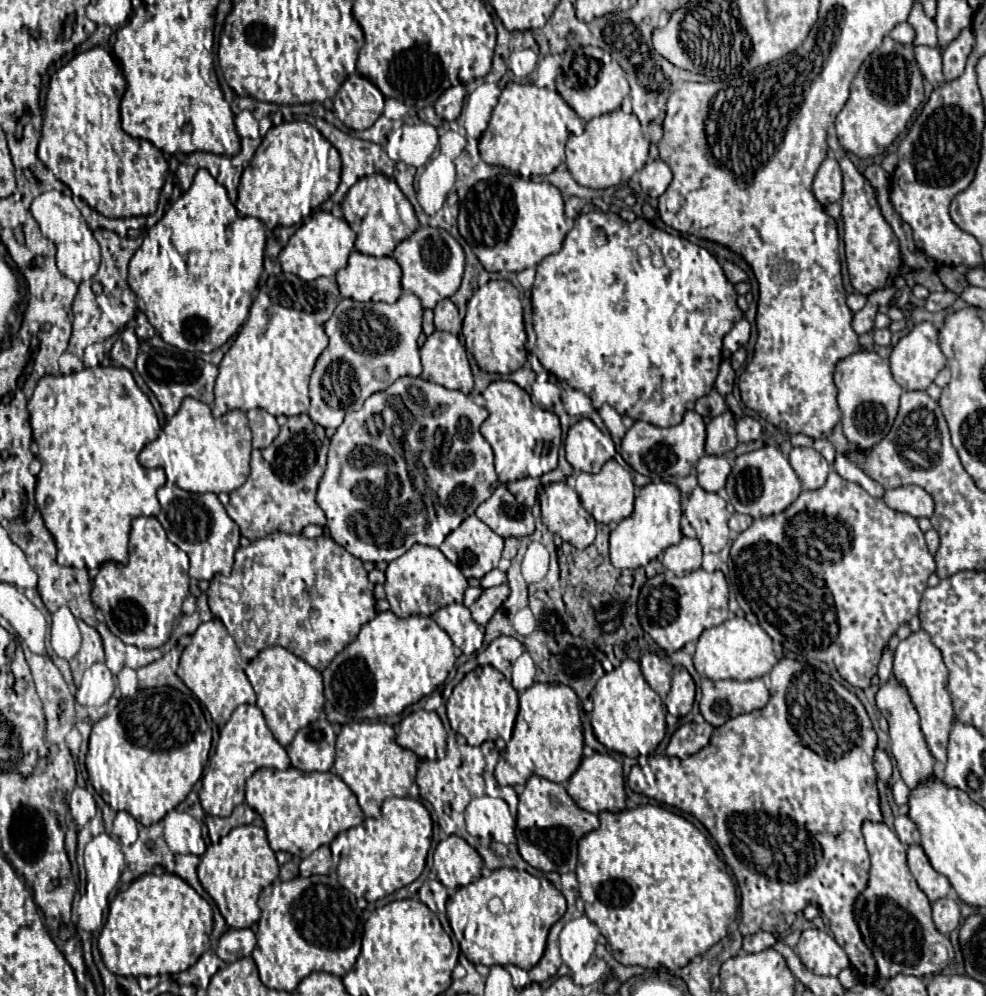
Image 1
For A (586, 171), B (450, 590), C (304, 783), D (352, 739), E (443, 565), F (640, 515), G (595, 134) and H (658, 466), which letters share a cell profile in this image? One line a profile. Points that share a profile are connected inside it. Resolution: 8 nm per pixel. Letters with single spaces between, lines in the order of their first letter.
A G
B E
C
D
F
H

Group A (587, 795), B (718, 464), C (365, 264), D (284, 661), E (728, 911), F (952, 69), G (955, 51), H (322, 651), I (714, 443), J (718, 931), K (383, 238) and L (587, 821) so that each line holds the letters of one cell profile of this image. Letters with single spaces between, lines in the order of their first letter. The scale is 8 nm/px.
A
B
C
D
E J
F G
H
I
K
L

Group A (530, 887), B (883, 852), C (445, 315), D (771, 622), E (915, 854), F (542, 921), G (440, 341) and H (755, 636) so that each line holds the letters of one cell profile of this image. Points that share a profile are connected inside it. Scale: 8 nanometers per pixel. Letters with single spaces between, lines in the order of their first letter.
A F
B
C
D
E
G
H

